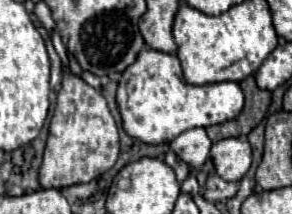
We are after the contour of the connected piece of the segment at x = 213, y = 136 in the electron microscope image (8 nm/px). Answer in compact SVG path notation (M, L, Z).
M253 75L243 79L239 85L245 93L245 107L243 107L243 111L237 119L221 123L219 131L217 131L217 125L207 127L207 135L213 143L221 141L221 139L227 139L227 137L245 137L245 135L249 135L261 123L261 119L267 115L267 109L271 105L271 93L259 89L255 85Z

